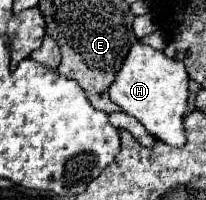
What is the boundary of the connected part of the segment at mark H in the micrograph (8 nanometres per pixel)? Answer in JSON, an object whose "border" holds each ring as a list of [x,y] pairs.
{"border":[[[144,43],[132,45],[116,81],[110,87],[110,99],[124,109],[124,113],[136,117],[156,139],[182,147],[186,143],[184,115],[188,103],[188,73],[182,61],[166,57]]]}

